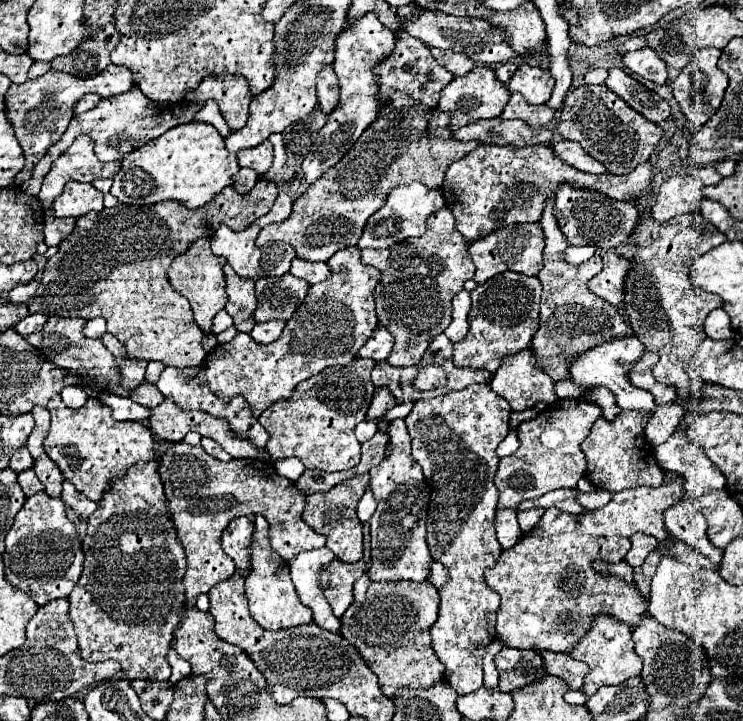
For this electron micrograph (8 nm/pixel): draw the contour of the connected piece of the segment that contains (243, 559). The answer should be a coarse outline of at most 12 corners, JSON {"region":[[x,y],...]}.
{"region":[[235,517],[223,531],[223,551],[249,571],[253,523]]}

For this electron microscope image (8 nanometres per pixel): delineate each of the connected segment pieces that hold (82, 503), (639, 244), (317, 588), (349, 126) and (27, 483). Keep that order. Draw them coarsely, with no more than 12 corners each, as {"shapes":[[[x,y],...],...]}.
{"shapes":[[[63,481],[61,501],[67,517],[85,537],[87,519],[97,503],[83,497],[73,483]],[[639,211],[625,315],[659,355],[653,377],[691,395],[685,365],[721,297],[691,285],[725,243],[701,213]],[[327,547],[299,553],[291,579],[313,623],[337,633],[321,583],[335,555]],[[367,13],[335,41],[341,99],[303,159],[317,181],[377,119],[395,33]],[[33,469],[19,473],[25,497],[45,489]]]}

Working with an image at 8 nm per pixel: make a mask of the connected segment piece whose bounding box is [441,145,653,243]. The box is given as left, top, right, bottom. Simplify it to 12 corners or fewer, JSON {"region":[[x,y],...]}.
{"region":[[479,145],[451,163],[443,197],[471,243],[541,221],[563,183],[645,197],[653,165],[591,175],[549,145]]}

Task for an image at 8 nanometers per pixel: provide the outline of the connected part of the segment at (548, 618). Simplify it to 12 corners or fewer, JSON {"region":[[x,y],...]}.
{"region":[[685,479],[615,493],[589,513],[547,509],[485,571],[496,635],[573,651],[609,613],[647,613],[599,575],[637,531],[665,541]]}

